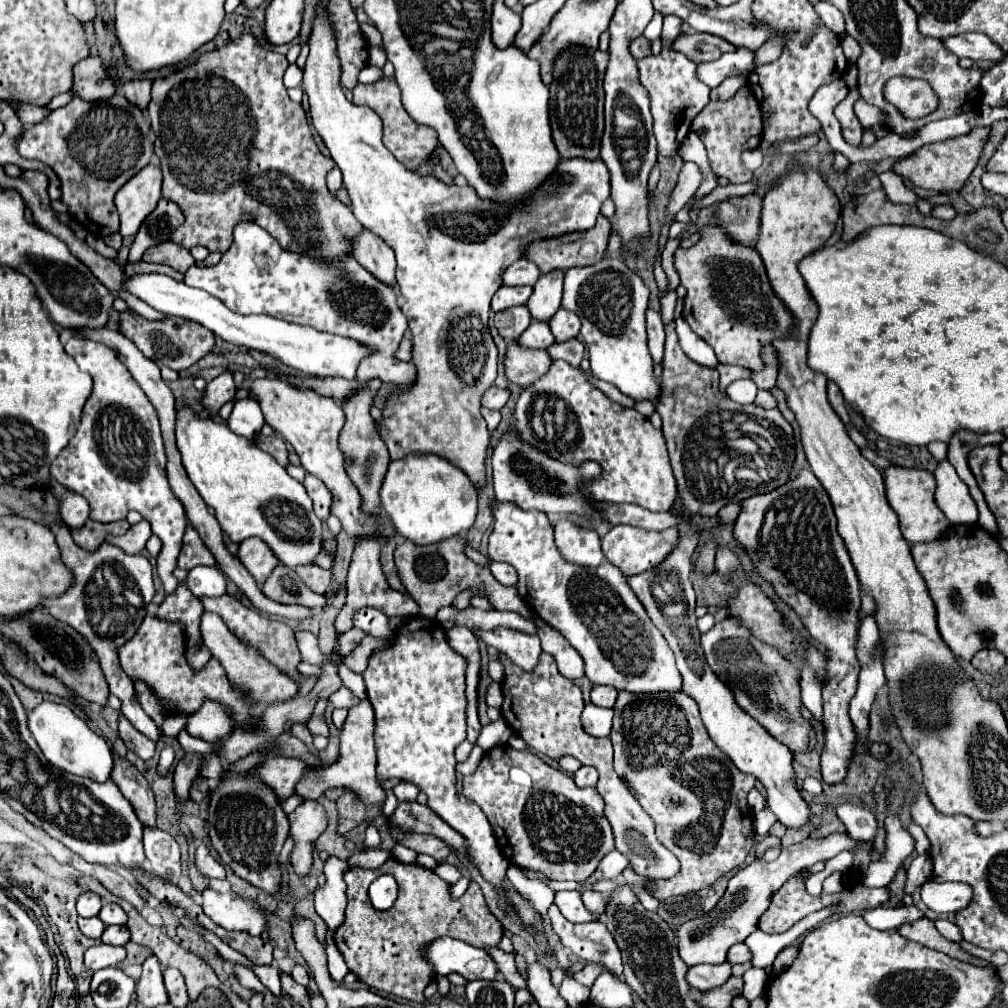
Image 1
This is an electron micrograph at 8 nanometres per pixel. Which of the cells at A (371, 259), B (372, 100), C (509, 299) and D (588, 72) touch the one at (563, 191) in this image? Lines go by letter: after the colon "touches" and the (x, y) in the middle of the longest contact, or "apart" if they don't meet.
A: touches (389, 247)
B: touches (381, 136)
C: touches (492, 297)
D: touches (579, 156)

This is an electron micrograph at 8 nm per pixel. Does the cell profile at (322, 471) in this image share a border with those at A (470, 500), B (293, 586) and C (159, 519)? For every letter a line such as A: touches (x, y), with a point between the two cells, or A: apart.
A: touches (391, 522)
B: apart
C: apart

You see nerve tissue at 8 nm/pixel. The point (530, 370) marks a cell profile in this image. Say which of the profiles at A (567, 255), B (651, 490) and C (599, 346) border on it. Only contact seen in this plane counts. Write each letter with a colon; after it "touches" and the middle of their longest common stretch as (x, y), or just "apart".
A: apart
B: touches (539, 376)
C: apart

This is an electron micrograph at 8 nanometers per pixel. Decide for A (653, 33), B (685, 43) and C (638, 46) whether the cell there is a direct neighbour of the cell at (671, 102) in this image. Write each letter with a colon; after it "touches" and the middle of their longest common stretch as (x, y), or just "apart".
A: touches (661, 38)
B: touches (681, 52)
C: touches (644, 56)

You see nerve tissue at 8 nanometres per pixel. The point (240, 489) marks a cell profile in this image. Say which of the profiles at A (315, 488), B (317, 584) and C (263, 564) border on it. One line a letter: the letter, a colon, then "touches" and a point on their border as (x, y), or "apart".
A: touches (312, 503)
B: touches (303, 564)
C: touches (266, 544)

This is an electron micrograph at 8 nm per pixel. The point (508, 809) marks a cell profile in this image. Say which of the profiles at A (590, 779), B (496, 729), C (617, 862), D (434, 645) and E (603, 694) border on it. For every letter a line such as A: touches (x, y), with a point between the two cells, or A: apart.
A: touches (582, 787)
B: touches (495, 746)
C: touches (598, 864)
D: touches (490, 825)
E: apart

